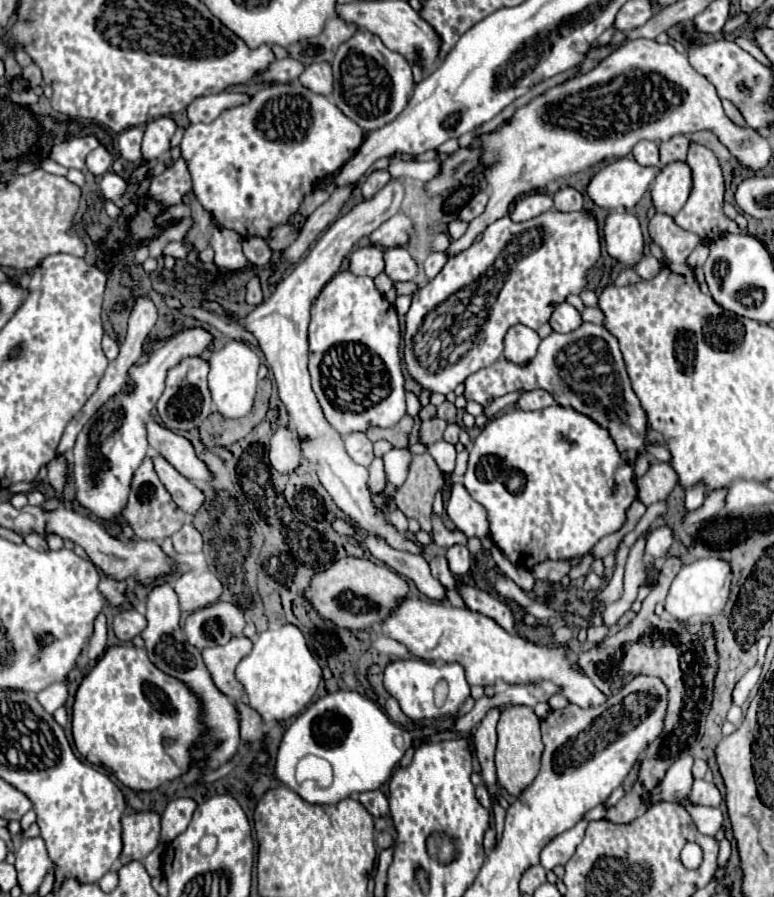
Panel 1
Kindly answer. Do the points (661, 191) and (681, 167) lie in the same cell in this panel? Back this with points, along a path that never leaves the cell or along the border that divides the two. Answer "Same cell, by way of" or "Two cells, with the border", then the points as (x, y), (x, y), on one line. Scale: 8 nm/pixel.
Same cell, by way of (664, 195)

